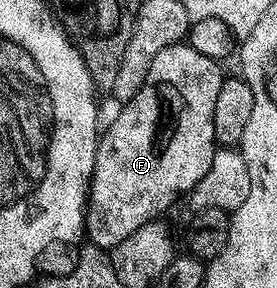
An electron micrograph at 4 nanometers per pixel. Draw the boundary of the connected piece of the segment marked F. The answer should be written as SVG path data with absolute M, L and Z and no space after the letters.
M187 41L169 45L169 49L161 49L161 53L153 57L145 85L118 108L119 116L108 127L106 124L99 137L85 216L85 235L92 244L104 249L114 248L116 243L125 241L129 233L137 233L141 225L156 222L157 216L163 217L161 215L205 177L217 150L213 108L217 106L217 93L221 93L225 78L225 72L219 67L222 66L216 60L205 57L205 53L197 53Z

